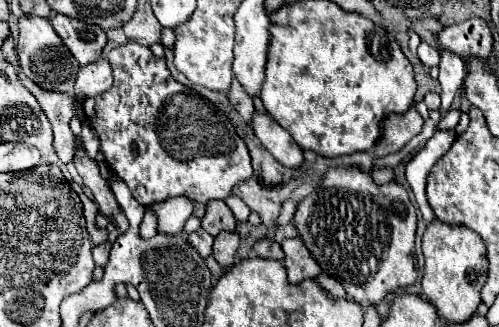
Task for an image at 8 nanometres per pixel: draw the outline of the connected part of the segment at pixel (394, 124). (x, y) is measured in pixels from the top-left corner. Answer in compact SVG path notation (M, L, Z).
M414 106L406 114L386 116L384 128L382 128L382 138L378 140L374 154L378 158L382 158L382 156L402 150L414 136L420 134L422 124L424 124L424 120Z

